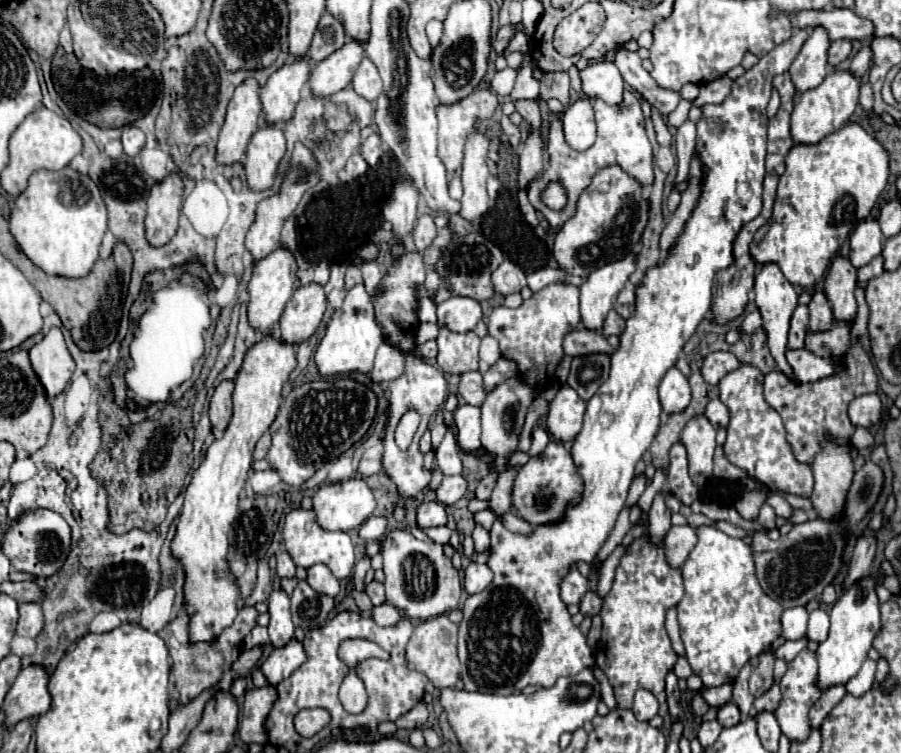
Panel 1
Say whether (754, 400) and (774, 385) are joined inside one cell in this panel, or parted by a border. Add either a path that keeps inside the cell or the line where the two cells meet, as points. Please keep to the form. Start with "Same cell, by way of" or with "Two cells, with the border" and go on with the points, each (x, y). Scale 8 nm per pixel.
Two cells, with the border (765, 374), (763, 384), (764, 399), (772, 409), (775, 409), (780, 414), (787, 433), (786, 441), (790, 449), (793, 450), (794, 457), (803, 464)

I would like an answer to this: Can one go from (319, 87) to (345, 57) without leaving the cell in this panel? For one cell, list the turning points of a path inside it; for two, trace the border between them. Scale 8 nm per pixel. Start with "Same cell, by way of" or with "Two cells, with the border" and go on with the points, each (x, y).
Same cell, by way of (333, 74)

